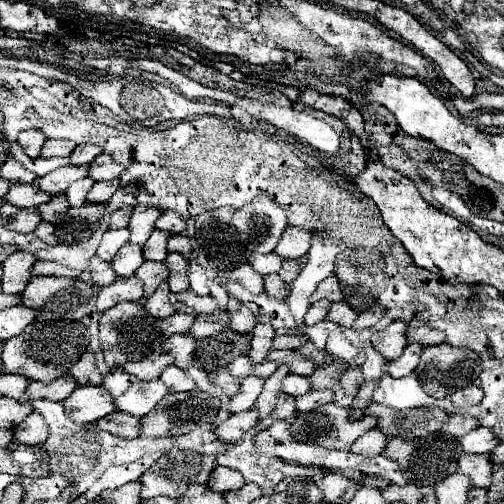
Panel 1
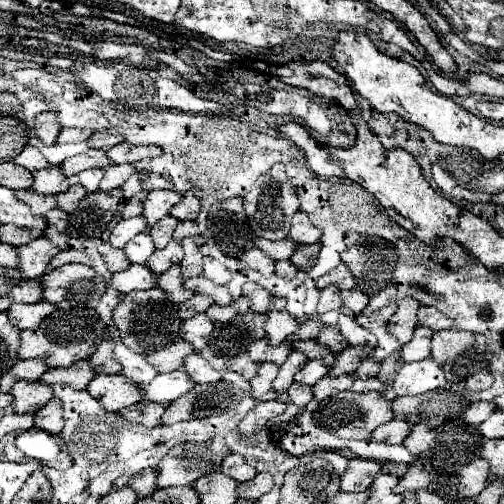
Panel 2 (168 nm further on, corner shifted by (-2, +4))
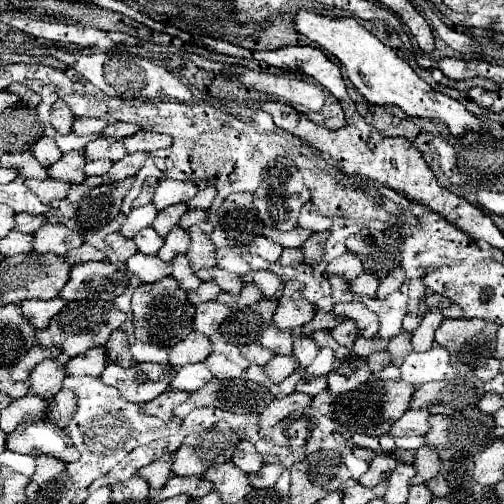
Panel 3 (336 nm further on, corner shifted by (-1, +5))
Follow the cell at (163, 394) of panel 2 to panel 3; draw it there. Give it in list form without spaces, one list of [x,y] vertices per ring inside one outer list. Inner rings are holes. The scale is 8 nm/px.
[[[203,362],[197,364],[185,364],[181,368],[177,368],[175,376],[173,376],[173,384],[171,388],[177,390],[187,390],[187,392],[195,392],[201,386],[205,386],[207,382],[213,380],[213,374],[209,372],[209,368]]]

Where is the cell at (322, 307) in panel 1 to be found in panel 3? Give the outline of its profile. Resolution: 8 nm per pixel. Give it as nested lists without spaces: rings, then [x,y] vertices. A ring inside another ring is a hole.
[[[329,276],[329,282],[331,282],[333,304],[337,304],[337,302],[353,302],[353,300],[361,298],[361,296],[353,294],[349,290],[349,282],[345,282],[345,278],[341,278],[341,276]]]

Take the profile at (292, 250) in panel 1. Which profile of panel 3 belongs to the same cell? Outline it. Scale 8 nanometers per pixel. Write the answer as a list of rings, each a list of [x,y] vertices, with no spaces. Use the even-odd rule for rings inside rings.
[[[307,202],[301,208],[301,214],[299,214],[299,226],[301,228],[309,228],[313,232],[325,232],[325,230],[331,228],[331,220],[325,218],[325,216],[321,216],[317,212],[317,208],[311,202]]]

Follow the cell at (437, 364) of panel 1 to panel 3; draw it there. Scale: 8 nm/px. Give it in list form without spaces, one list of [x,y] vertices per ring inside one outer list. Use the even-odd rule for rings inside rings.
[[[481,318],[443,320],[435,332],[435,340],[449,348],[453,366],[459,372],[471,372],[493,356],[497,324]]]

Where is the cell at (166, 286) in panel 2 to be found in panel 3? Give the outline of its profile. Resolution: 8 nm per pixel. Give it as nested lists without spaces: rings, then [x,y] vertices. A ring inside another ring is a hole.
[[[177,256],[173,260],[173,278],[181,284],[181,288],[191,290],[191,288],[199,288],[201,280],[197,278],[195,270],[191,268],[191,262],[187,256]]]

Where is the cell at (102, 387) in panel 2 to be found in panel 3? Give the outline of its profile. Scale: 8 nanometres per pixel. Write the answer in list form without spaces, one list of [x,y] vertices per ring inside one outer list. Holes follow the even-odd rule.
[[[143,362],[131,368],[109,364],[103,370],[103,382],[115,386],[129,402],[145,404],[163,394],[173,380],[173,366],[169,362]]]

